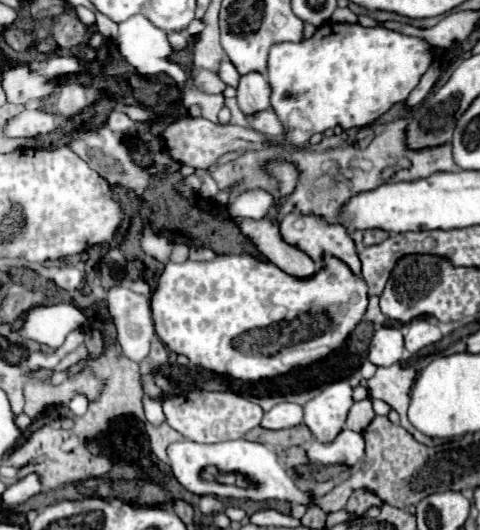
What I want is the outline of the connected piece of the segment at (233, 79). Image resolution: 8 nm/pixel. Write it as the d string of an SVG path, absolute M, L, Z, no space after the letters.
M224 60L224 62L222 62L218 74L220 74L220 78L222 78L228 86L238 88L238 84L240 84L240 74L238 74L238 70L232 66L230 60Z

